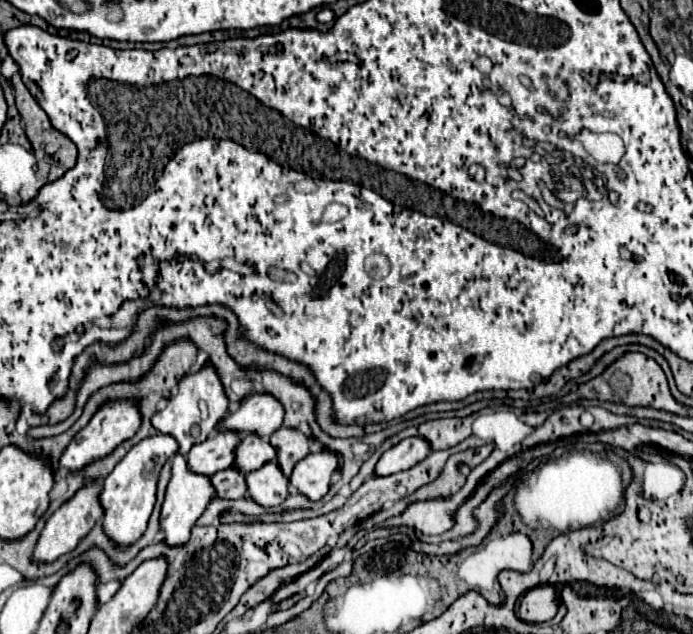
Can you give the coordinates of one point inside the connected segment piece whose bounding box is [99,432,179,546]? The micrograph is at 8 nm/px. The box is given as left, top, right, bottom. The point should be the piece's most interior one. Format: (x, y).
(128, 495)

